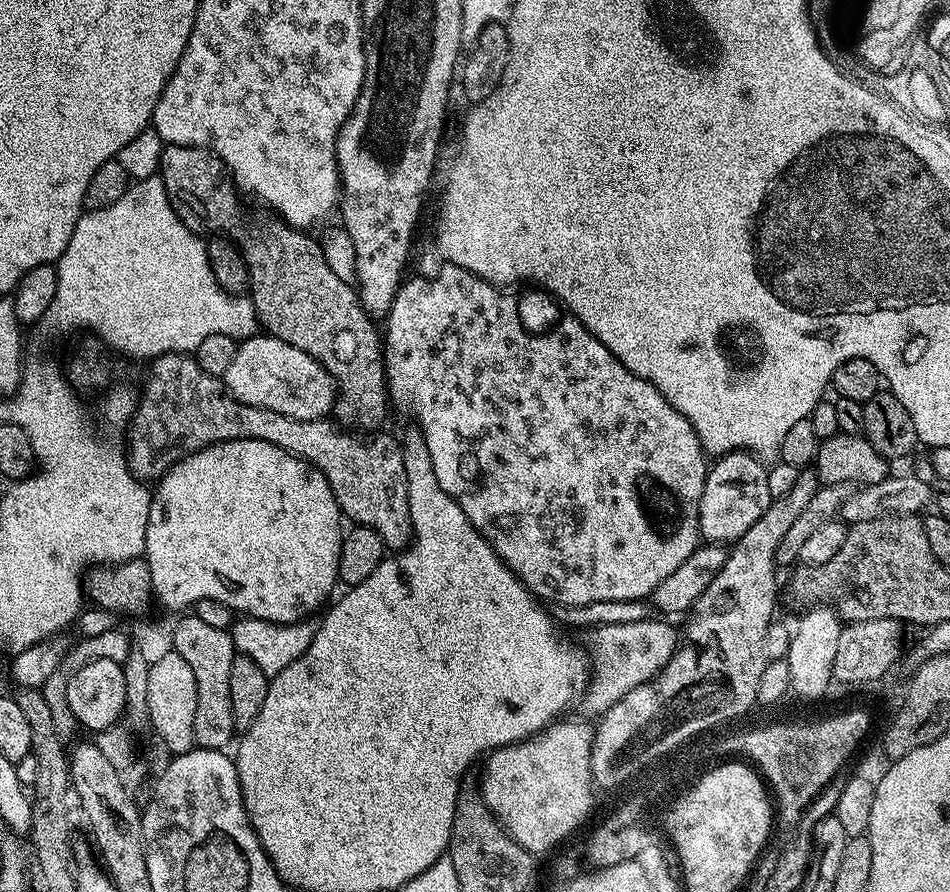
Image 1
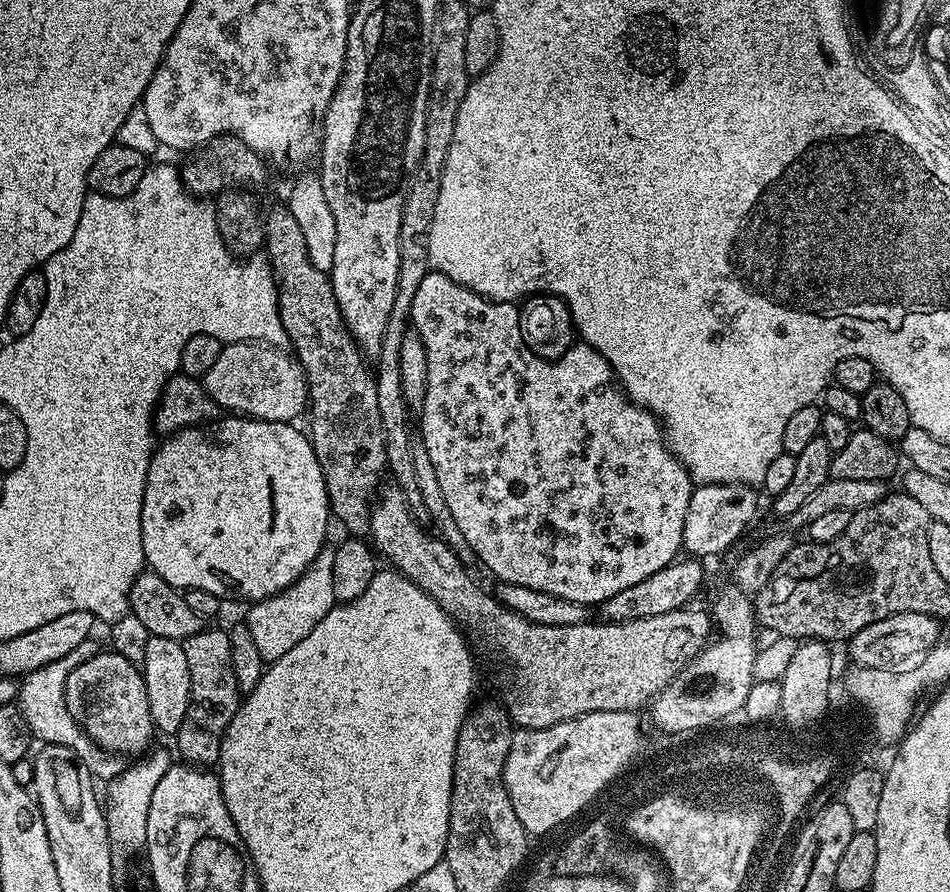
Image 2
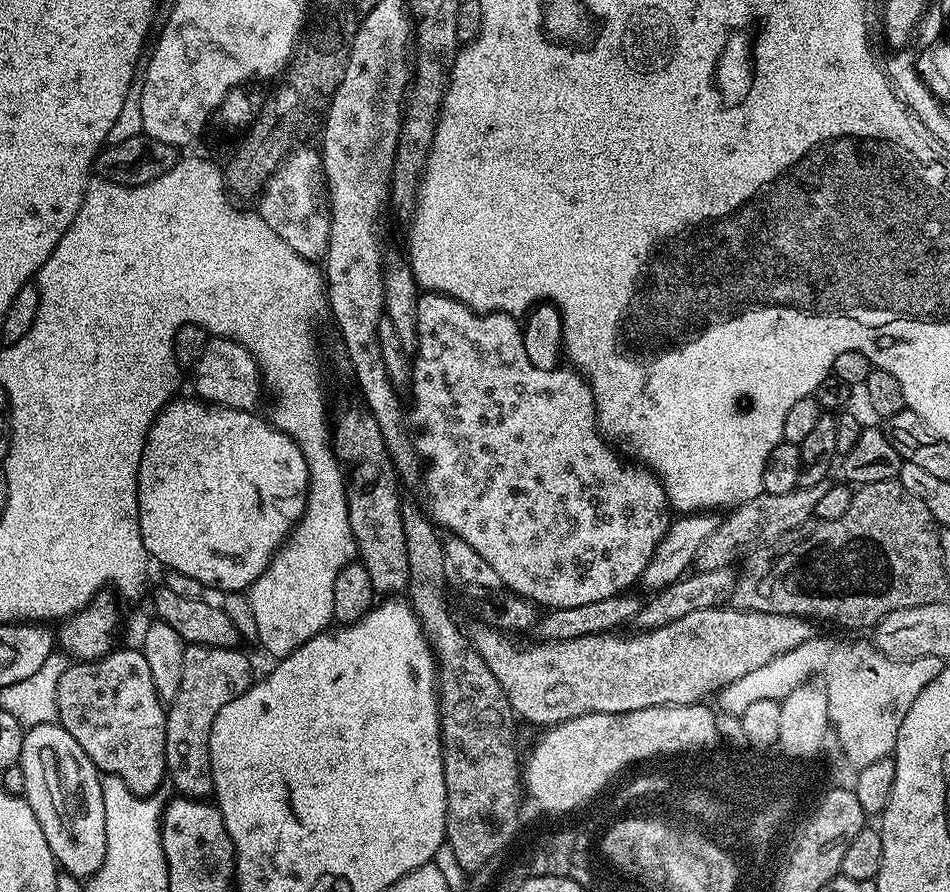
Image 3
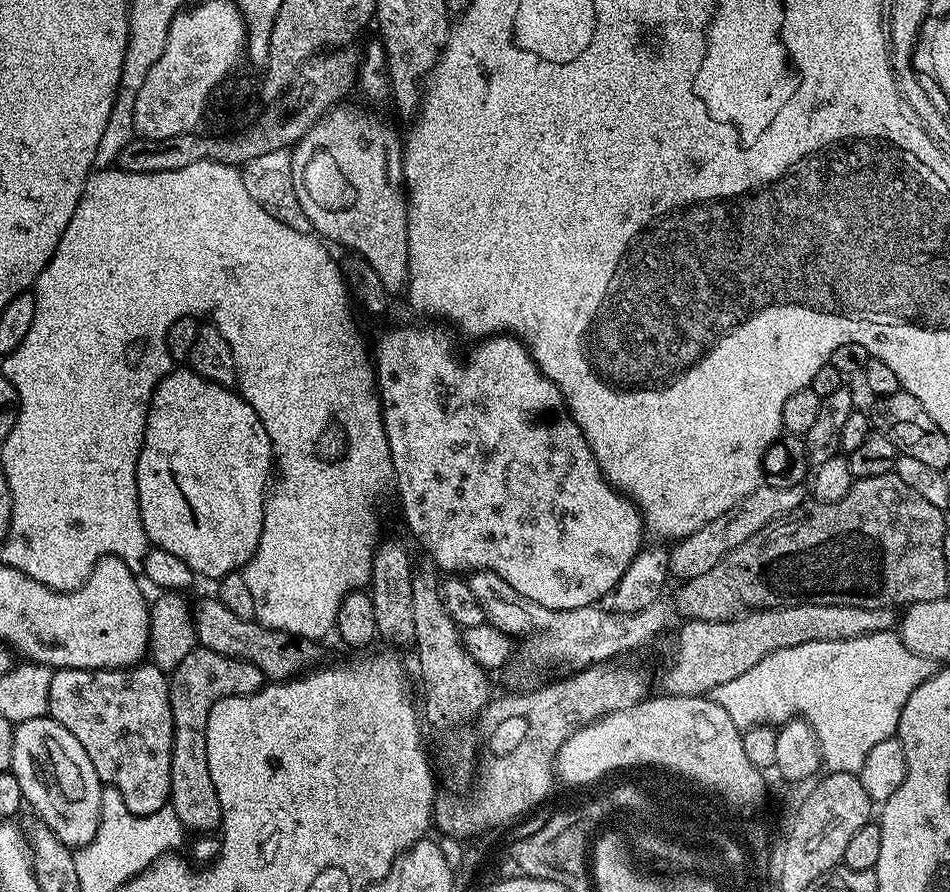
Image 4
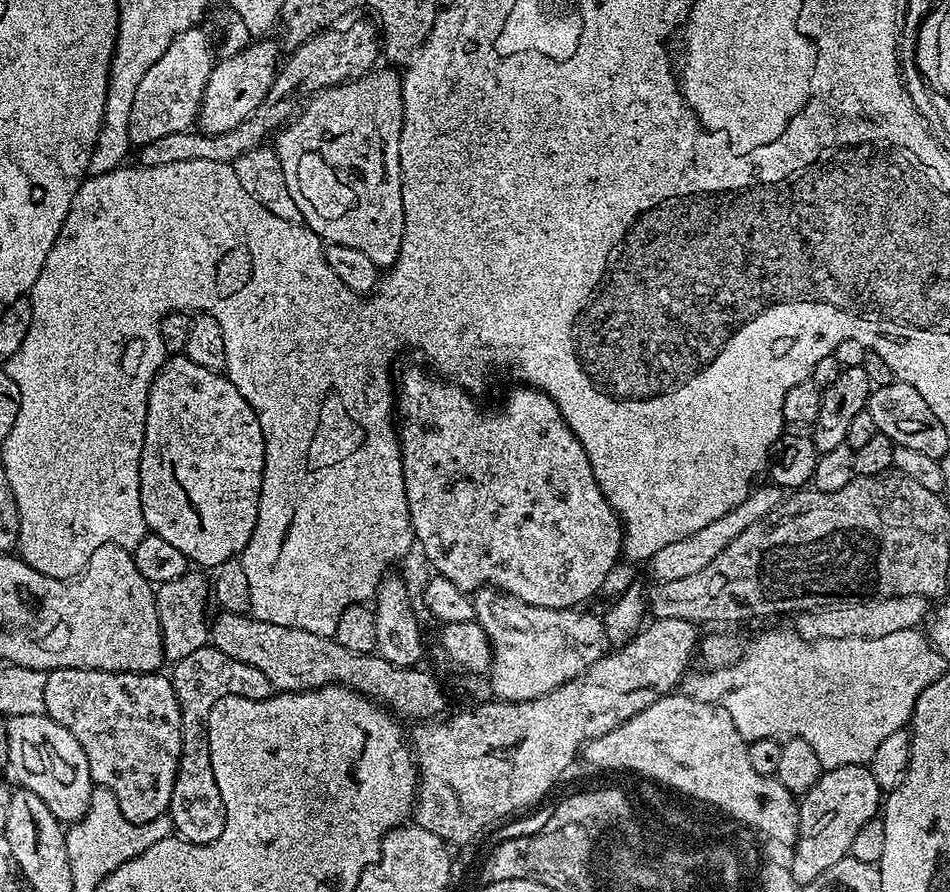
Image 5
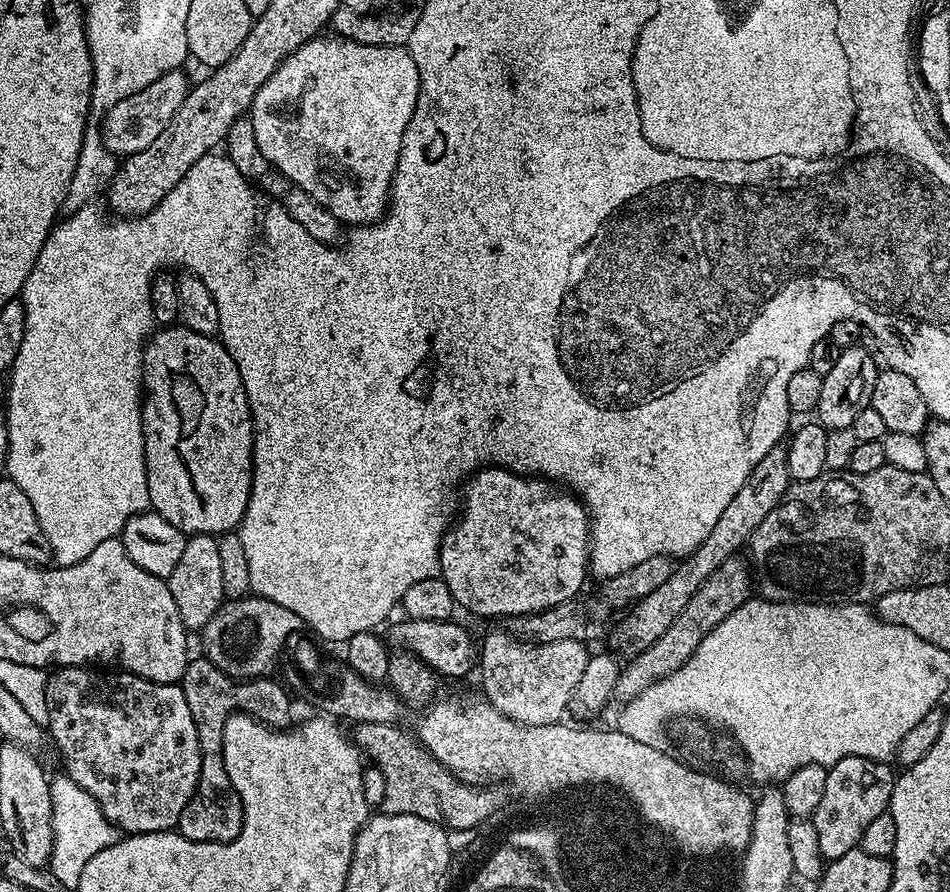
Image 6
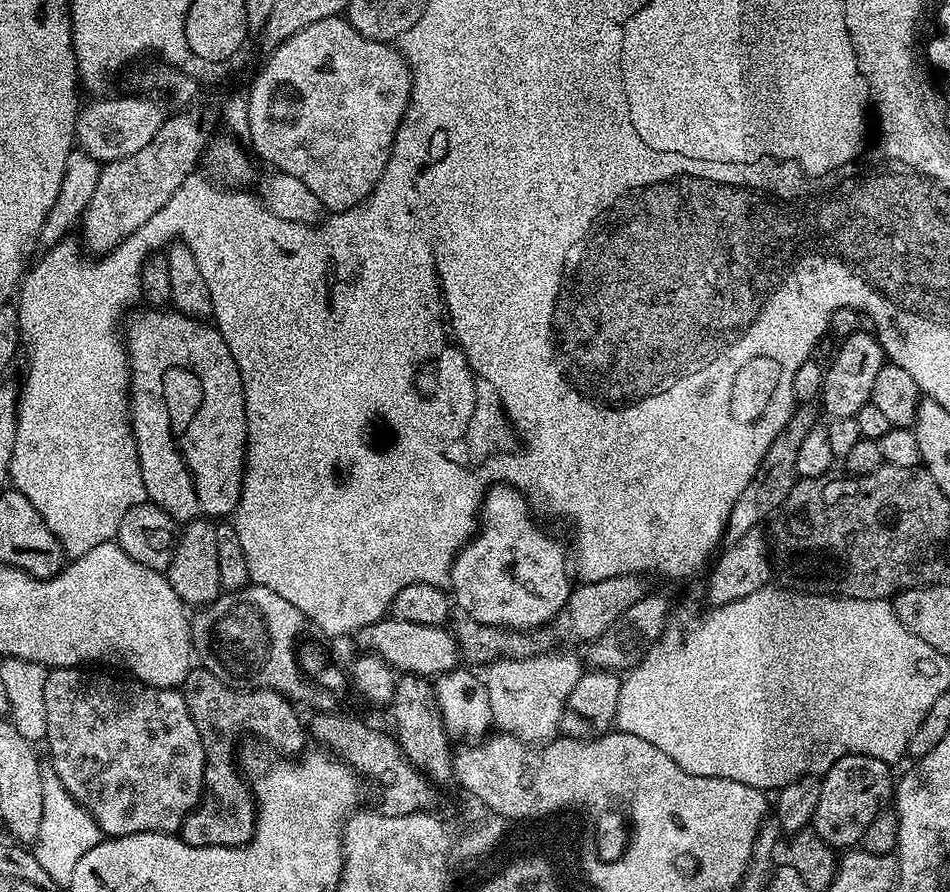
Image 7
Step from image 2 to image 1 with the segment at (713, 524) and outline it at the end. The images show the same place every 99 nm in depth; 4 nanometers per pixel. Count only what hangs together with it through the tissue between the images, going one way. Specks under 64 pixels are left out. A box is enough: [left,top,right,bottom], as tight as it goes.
[699,451,774,544]

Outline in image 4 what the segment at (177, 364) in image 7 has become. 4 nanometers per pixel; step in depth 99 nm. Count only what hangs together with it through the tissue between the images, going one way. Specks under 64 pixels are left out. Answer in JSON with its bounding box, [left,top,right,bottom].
[136,366,274,582]

